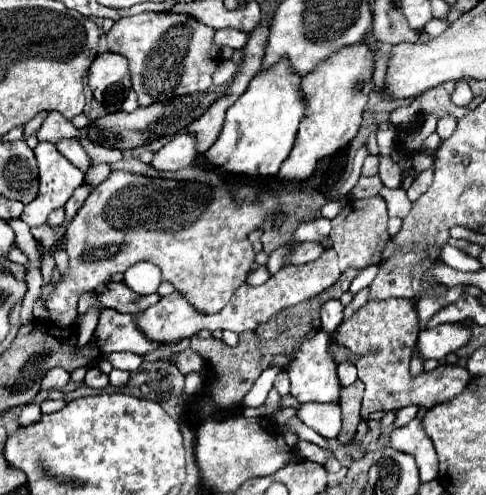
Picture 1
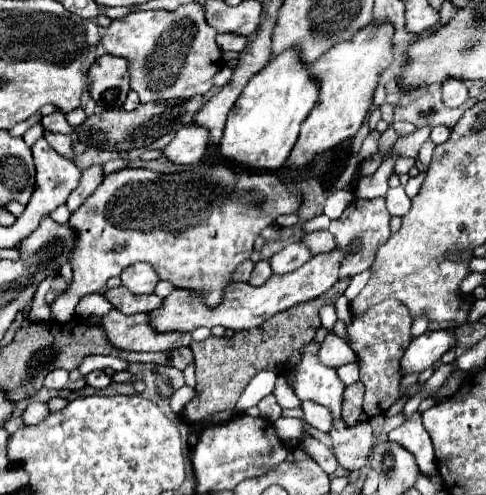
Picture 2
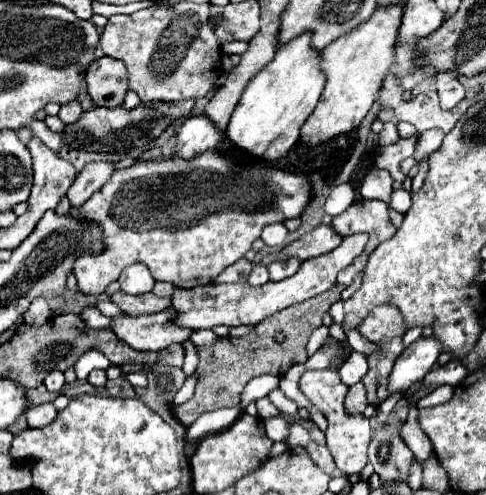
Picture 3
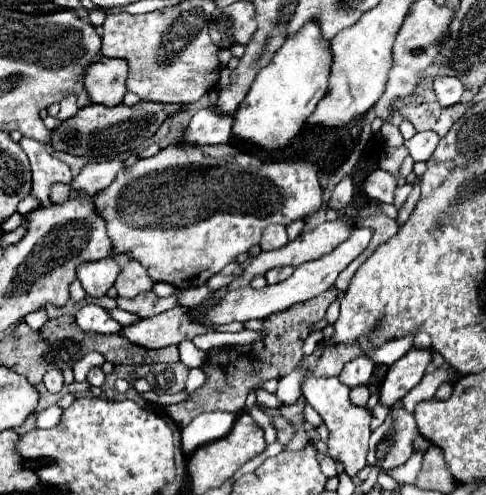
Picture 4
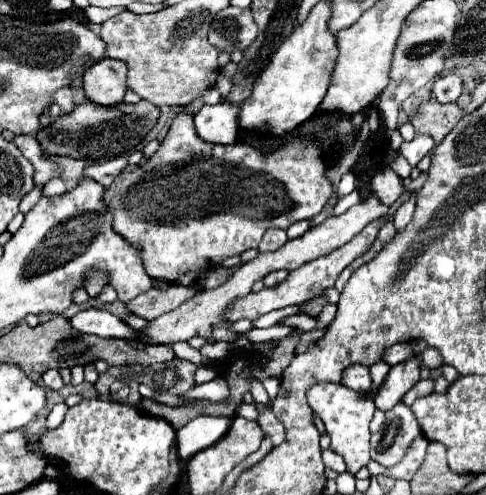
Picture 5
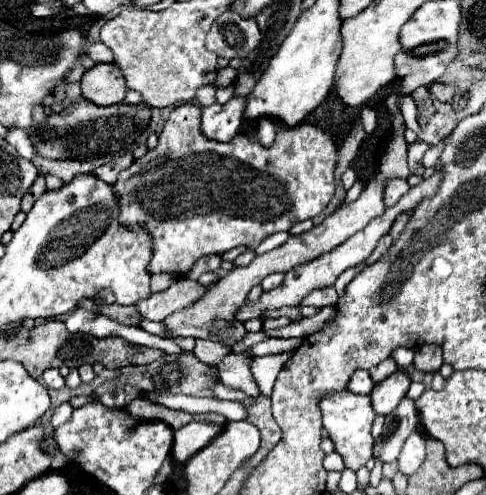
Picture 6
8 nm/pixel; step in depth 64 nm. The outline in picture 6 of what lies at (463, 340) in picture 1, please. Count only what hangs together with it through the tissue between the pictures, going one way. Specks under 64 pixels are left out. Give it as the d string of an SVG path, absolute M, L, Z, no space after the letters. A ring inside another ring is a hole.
M398 370L390 378L378 382L370 394L374 412L382 414L382 416L388 416L390 412L394 412L394 408L406 396L408 386L410 386L410 378L402 370Z

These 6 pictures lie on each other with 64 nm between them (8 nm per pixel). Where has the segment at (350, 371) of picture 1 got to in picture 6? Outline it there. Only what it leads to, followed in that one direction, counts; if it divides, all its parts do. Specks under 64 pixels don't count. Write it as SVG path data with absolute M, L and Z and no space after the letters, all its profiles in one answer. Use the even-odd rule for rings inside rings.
M366 370L354 372L354 376L348 384L348 390L352 390L354 394L370 394L372 388L374 388L374 380L372 380L370 372L366 372Z

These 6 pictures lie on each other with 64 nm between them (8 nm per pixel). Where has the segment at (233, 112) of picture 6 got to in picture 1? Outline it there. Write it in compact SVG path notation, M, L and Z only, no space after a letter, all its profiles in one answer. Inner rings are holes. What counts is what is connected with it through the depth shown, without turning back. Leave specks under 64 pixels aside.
M178 132L164 148L160 148L152 160L156 170L180 170L192 166L198 158L196 136L190 132Z

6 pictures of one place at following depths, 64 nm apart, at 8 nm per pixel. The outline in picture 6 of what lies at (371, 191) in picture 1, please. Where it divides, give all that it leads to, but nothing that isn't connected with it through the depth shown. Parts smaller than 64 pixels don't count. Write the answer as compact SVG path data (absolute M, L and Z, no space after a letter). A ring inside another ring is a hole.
M404 178L390 180L388 186L386 186L386 190L384 190L384 202L386 202L386 206L394 206L408 190L410 190L408 180L404 180Z

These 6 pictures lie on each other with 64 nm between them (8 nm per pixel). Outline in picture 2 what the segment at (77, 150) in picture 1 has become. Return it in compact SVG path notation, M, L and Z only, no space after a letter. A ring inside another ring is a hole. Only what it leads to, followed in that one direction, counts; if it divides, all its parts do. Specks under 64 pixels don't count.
M44 130L44 138L46 138L46 142L48 142L58 154L62 154L62 156L66 156L66 158L72 158L72 148L70 148L70 144L72 144L72 136L52 134L52 132Z

